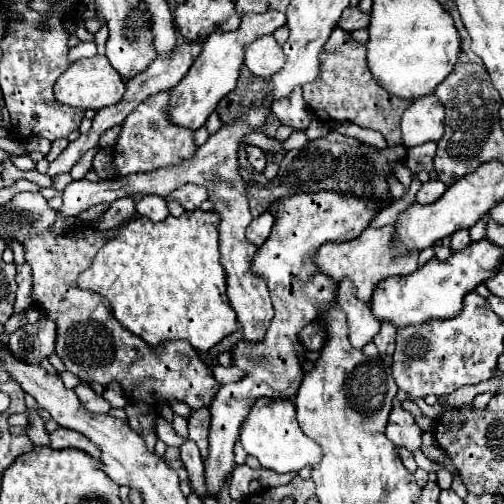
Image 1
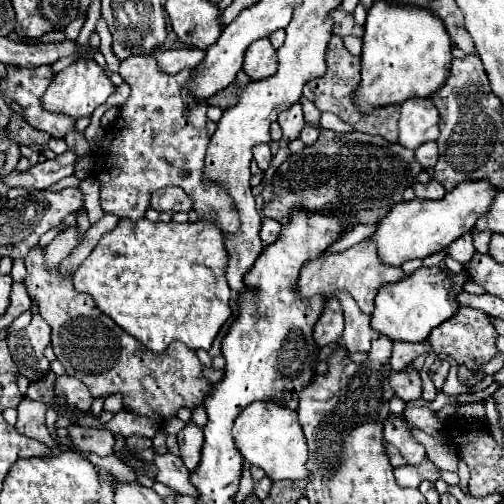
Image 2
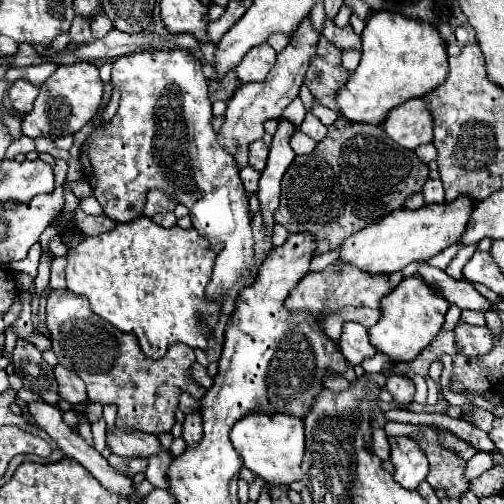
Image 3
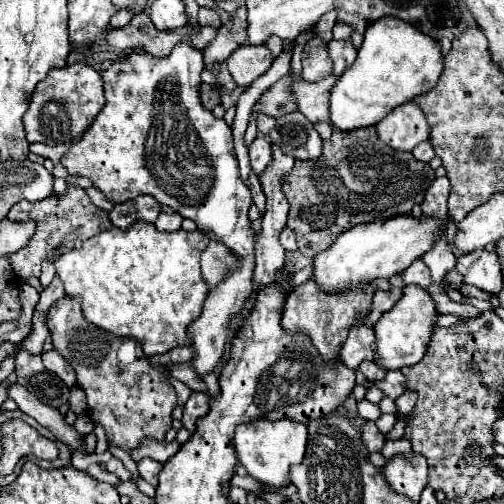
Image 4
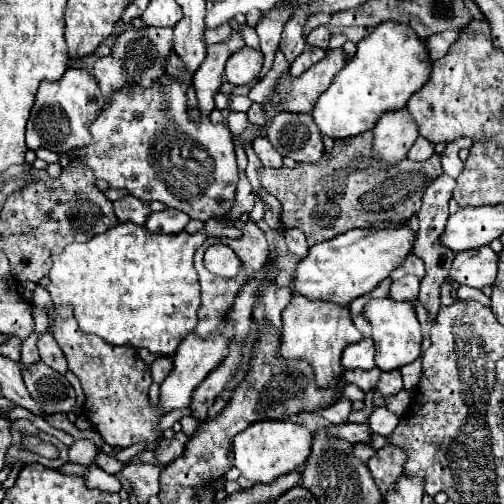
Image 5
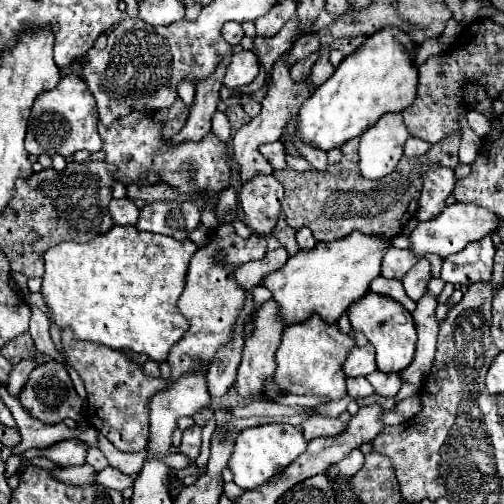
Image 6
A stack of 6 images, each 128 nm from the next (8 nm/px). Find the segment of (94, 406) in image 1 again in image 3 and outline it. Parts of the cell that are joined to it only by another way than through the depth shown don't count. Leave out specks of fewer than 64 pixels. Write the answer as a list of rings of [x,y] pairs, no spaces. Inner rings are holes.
[[[56,364],[54,376],[58,380],[58,390],[60,390],[62,400],[68,400],[70,404],[86,402],[86,386],[74,372],[66,370],[62,364]]]

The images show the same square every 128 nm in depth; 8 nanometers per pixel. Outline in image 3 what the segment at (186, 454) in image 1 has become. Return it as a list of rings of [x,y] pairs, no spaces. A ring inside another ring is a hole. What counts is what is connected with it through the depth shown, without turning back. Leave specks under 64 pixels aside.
[[[198,410],[186,414],[186,420],[184,420],[182,426],[184,426],[182,438],[186,440],[186,444],[200,442],[200,436],[202,436],[202,418],[200,418],[200,412]]]

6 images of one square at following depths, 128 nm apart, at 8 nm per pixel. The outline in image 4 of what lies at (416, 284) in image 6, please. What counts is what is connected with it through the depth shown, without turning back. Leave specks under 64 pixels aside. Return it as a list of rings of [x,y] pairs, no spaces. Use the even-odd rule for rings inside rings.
[[[392,288],[388,292],[386,290],[378,290],[374,294],[374,300],[372,300],[372,312],[364,318],[364,324],[372,326],[382,316],[382,312],[390,310],[400,300],[400,294],[402,294],[402,288]]]

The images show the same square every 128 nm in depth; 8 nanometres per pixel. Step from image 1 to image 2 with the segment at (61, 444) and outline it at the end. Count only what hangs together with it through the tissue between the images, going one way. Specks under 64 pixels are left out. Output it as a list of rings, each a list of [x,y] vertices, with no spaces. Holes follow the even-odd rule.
[[[78,424],[68,426],[68,436],[72,438],[74,448],[80,452],[96,452],[98,456],[110,456],[114,454],[114,444],[116,436],[108,428],[82,428]]]

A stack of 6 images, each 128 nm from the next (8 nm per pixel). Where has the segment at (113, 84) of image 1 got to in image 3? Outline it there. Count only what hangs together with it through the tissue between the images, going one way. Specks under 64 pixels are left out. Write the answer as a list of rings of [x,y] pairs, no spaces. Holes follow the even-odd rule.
[[[76,62],[72,66],[58,66],[56,72],[40,86],[40,94],[34,100],[34,108],[22,116],[22,134],[30,138],[50,138],[50,140],[76,134],[96,114],[100,100],[102,100],[102,80],[94,64]]]

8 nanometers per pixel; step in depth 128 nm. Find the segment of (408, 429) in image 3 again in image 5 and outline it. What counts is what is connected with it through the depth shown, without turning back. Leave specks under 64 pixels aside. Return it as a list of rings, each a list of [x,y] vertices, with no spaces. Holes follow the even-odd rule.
[[[380,406],[380,408],[376,408],[374,412],[372,412],[372,416],[370,416],[370,428],[372,428],[372,432],[376,432],[376,434],[382,434],[382,436],[388,436],[396,426],[398,426],[398,422],[400,422],[400,416],[396,416],[394,412],[390,412],[388,408],[384,408],[384,406]]]

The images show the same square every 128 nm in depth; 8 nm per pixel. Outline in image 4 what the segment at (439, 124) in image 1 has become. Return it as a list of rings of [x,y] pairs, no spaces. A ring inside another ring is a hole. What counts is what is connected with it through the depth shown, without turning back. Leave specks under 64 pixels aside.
[[[406,102],[382,118],[376,124],[376,132],[378,138],[392,150],[412,152],[416,144],[428,140],[430,126],[424,112],[414,102]]]

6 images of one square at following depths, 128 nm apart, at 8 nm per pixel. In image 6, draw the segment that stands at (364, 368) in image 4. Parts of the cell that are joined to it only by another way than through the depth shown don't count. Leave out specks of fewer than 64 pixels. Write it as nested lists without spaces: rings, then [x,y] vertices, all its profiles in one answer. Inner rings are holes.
[[[346,378],[346,386],[348,386],[348,394],[356,400],[356,398],[366,398],[374,394],[374,388],[368,384],[366,378]]]

